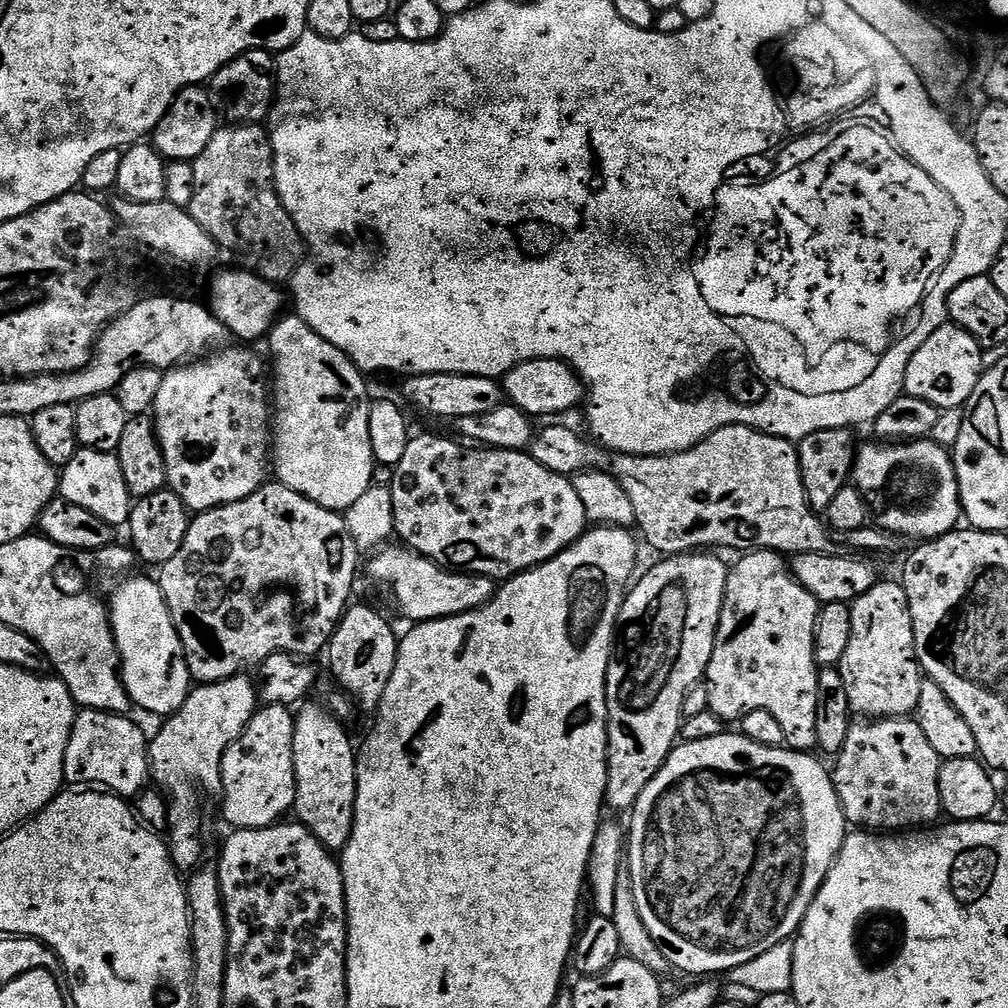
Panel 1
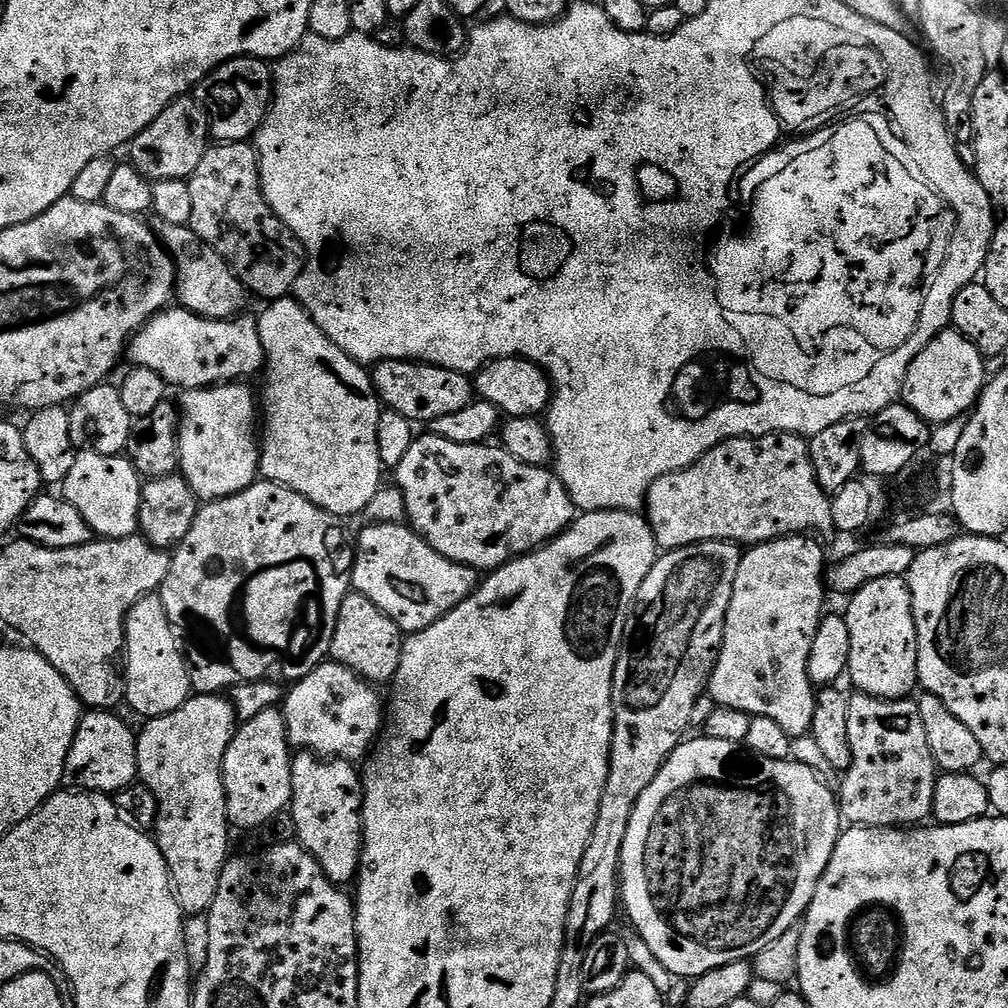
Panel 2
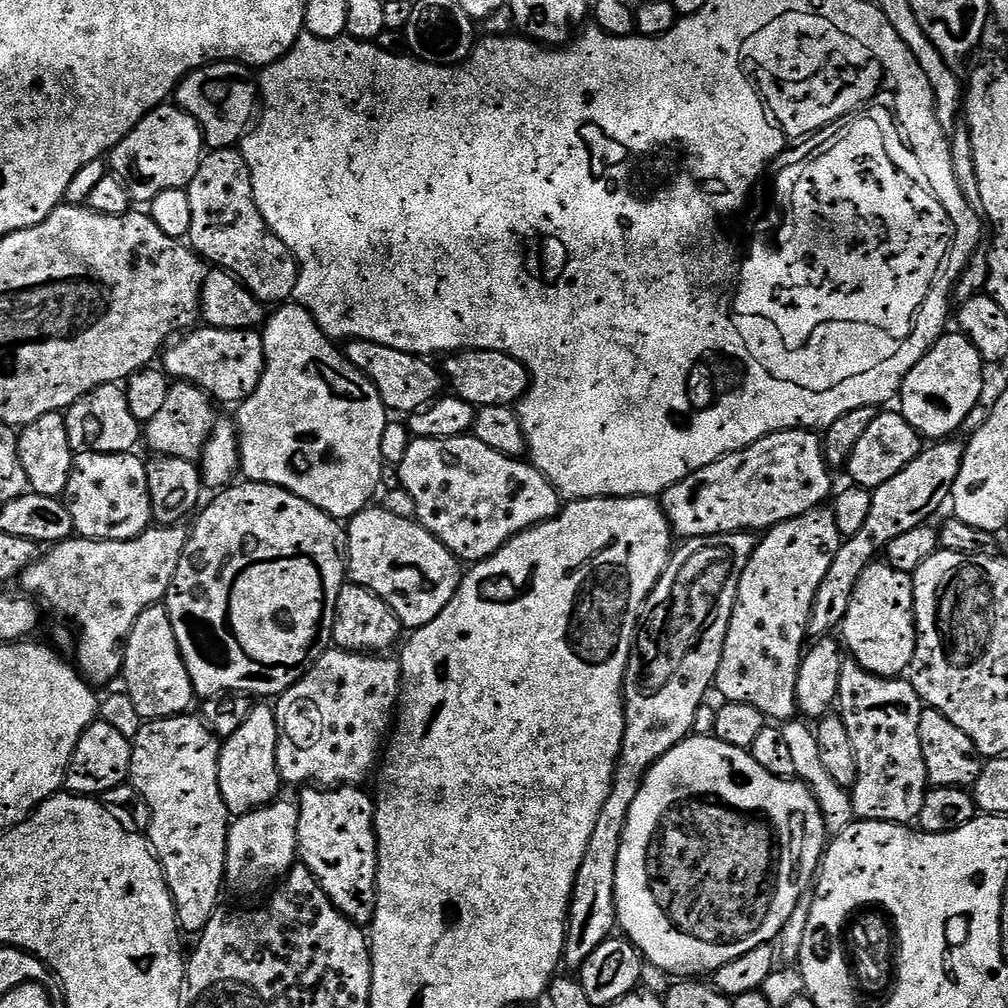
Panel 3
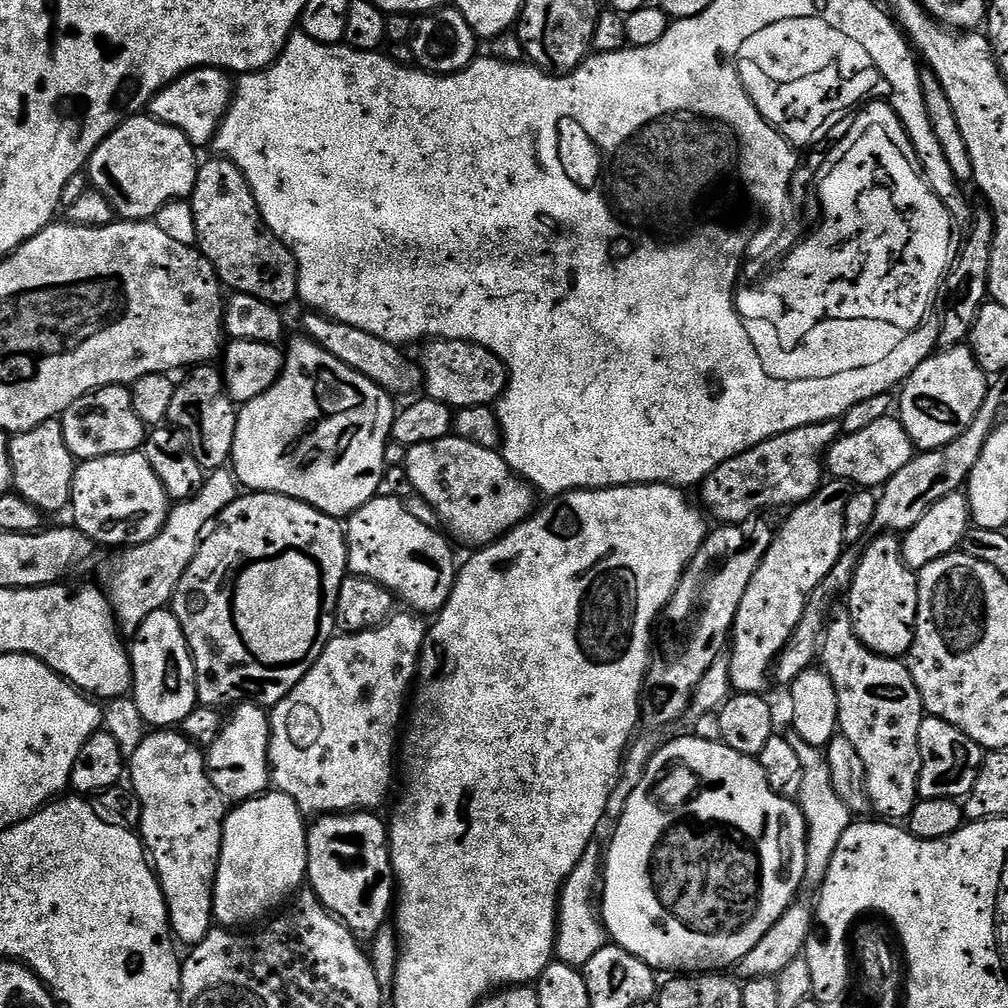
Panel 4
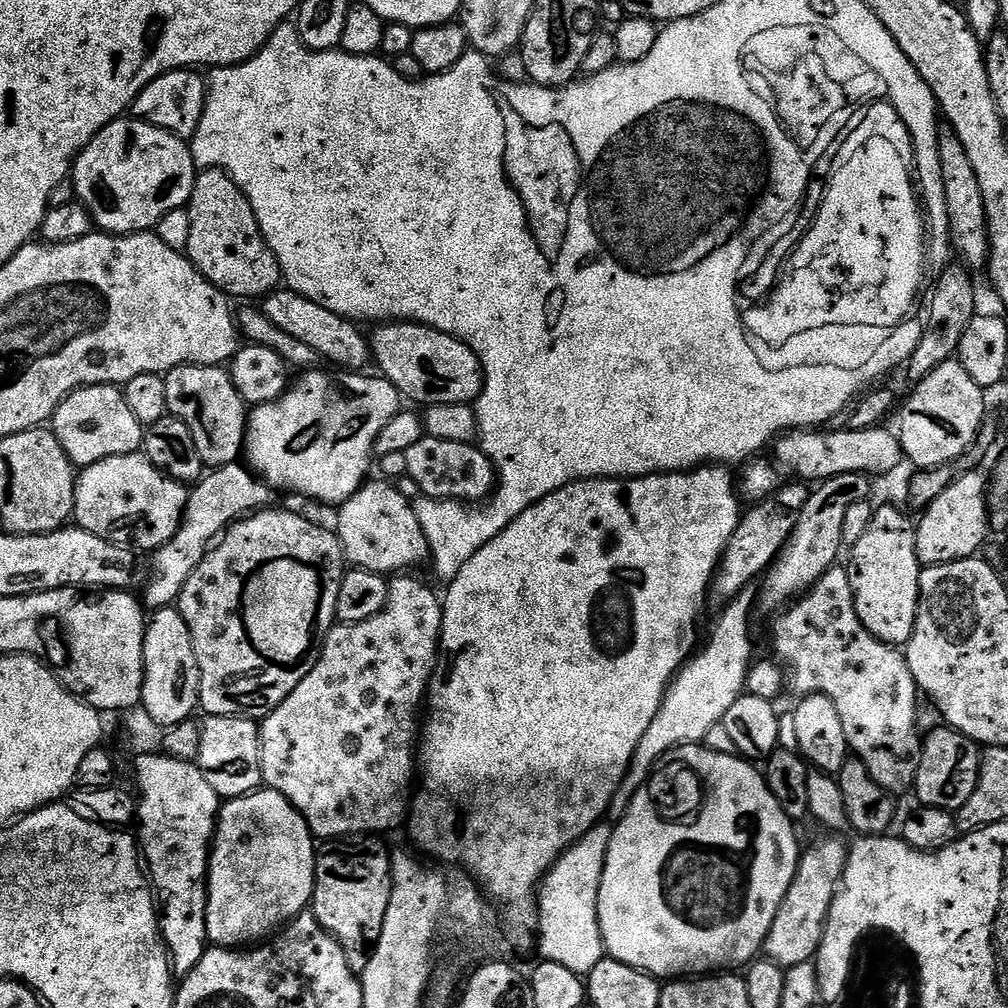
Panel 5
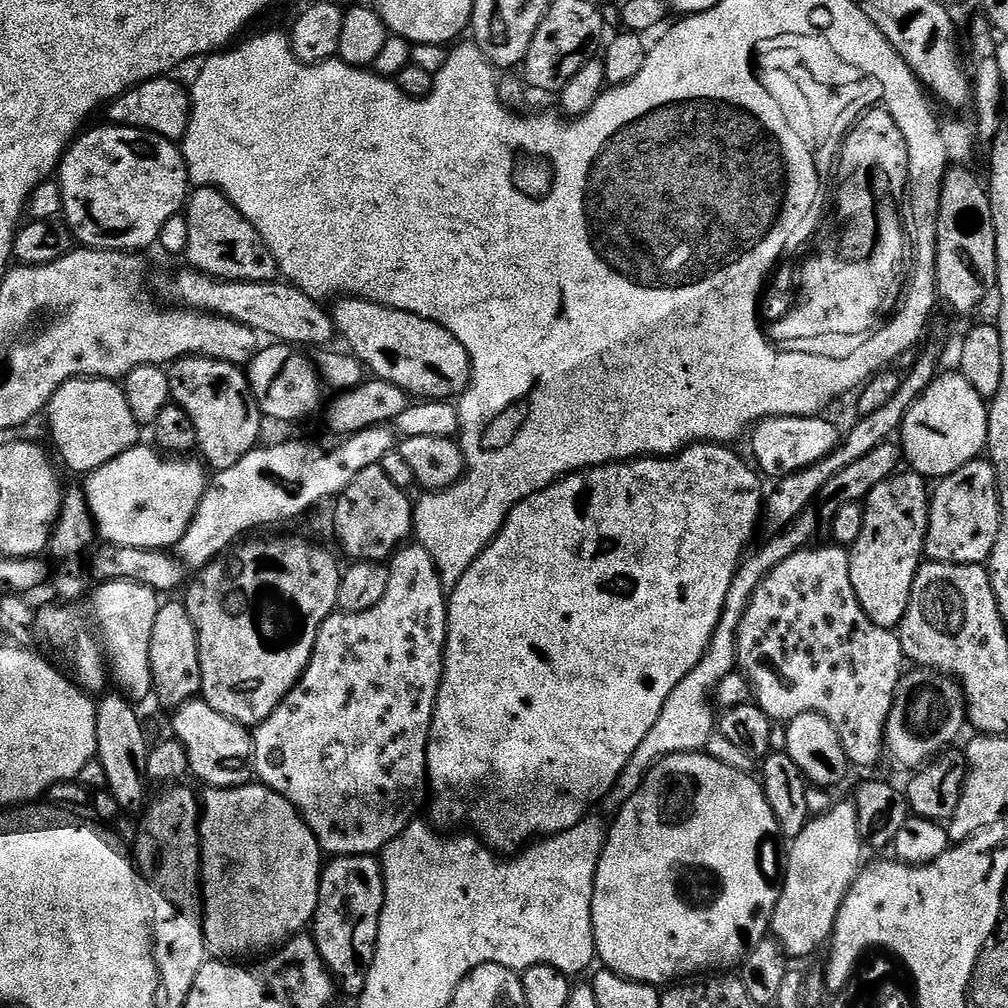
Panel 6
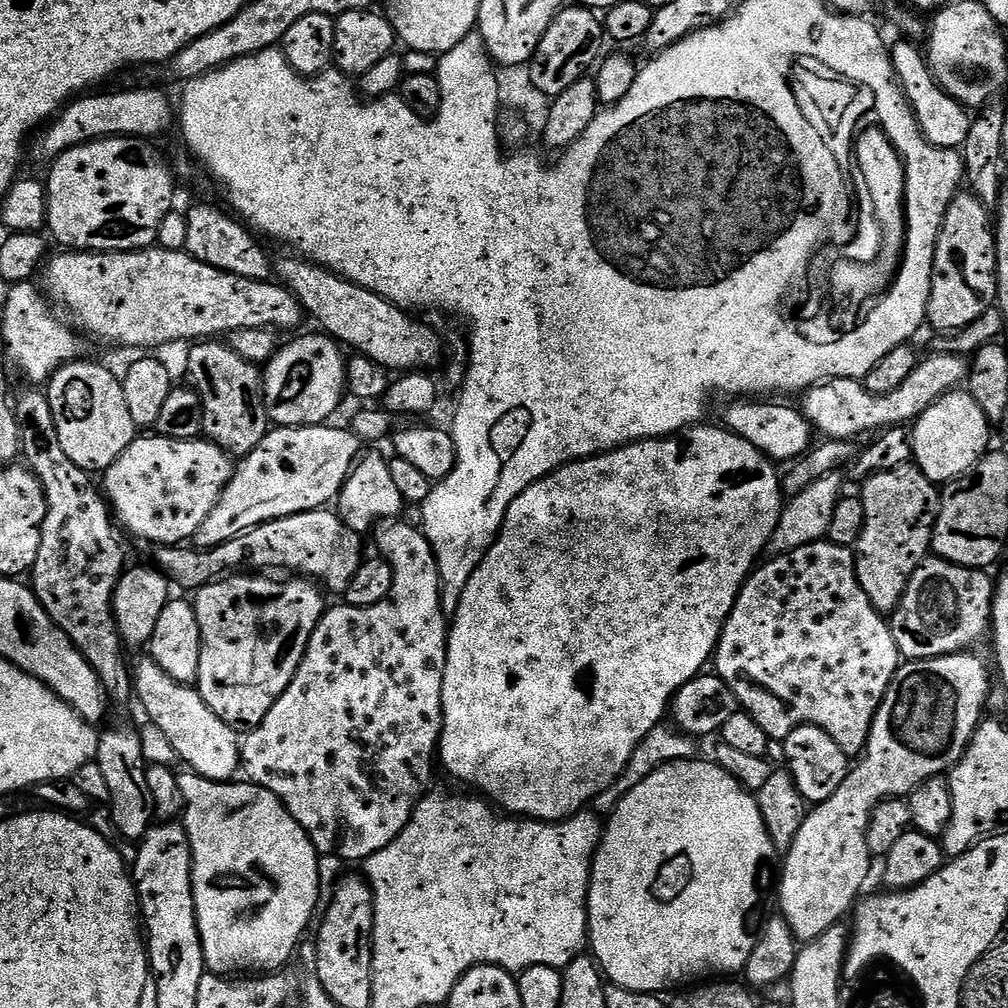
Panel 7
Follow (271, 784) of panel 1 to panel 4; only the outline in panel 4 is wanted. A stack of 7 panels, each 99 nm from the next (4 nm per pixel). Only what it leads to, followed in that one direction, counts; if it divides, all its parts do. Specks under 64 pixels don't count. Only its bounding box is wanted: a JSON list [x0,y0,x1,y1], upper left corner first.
[206,704,272,802]

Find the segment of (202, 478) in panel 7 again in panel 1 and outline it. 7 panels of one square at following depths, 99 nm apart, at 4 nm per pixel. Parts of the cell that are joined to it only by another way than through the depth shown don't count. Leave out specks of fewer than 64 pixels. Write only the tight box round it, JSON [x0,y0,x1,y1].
[58,447,134,526]

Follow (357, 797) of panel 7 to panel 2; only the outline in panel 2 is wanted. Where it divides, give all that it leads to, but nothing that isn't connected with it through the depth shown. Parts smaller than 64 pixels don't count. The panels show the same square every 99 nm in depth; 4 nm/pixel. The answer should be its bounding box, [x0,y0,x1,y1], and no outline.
[282,662,386,761]

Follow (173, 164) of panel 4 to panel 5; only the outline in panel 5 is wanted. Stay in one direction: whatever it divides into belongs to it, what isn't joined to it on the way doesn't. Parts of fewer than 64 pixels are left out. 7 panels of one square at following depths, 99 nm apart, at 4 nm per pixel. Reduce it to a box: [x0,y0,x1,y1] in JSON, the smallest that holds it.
[70,118,198,236]

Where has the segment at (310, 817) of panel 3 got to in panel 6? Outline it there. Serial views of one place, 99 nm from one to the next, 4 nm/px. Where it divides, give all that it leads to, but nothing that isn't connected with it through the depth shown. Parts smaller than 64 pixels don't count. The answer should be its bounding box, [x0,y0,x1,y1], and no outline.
[310,855,384,998]

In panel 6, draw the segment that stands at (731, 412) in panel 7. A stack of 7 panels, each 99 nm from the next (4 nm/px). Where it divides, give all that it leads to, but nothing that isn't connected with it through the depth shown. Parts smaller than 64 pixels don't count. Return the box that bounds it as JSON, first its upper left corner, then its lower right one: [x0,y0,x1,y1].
[751,415,841,478]

